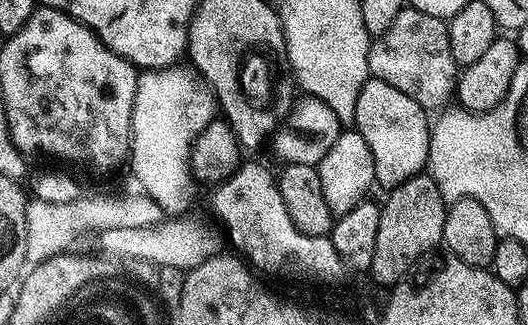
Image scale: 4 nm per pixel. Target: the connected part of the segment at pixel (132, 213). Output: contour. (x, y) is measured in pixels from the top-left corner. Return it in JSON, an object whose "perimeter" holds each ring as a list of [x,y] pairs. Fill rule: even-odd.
{"perimeter":[[[145,193],[138,195],[114,195],[111,199],[85,199],[79,197],[73,203],[43,203],[34,201],[26,209],[26,261],[27,264],[43,263],[48,257],[61,254],[67,250],[70,239],[77,235],[86,235],[89,231],[101,233],[108,229],[132,229],[133,227],[147,227],[153,223],[160,223],[164,212],[156,201],[152,201]]]}

